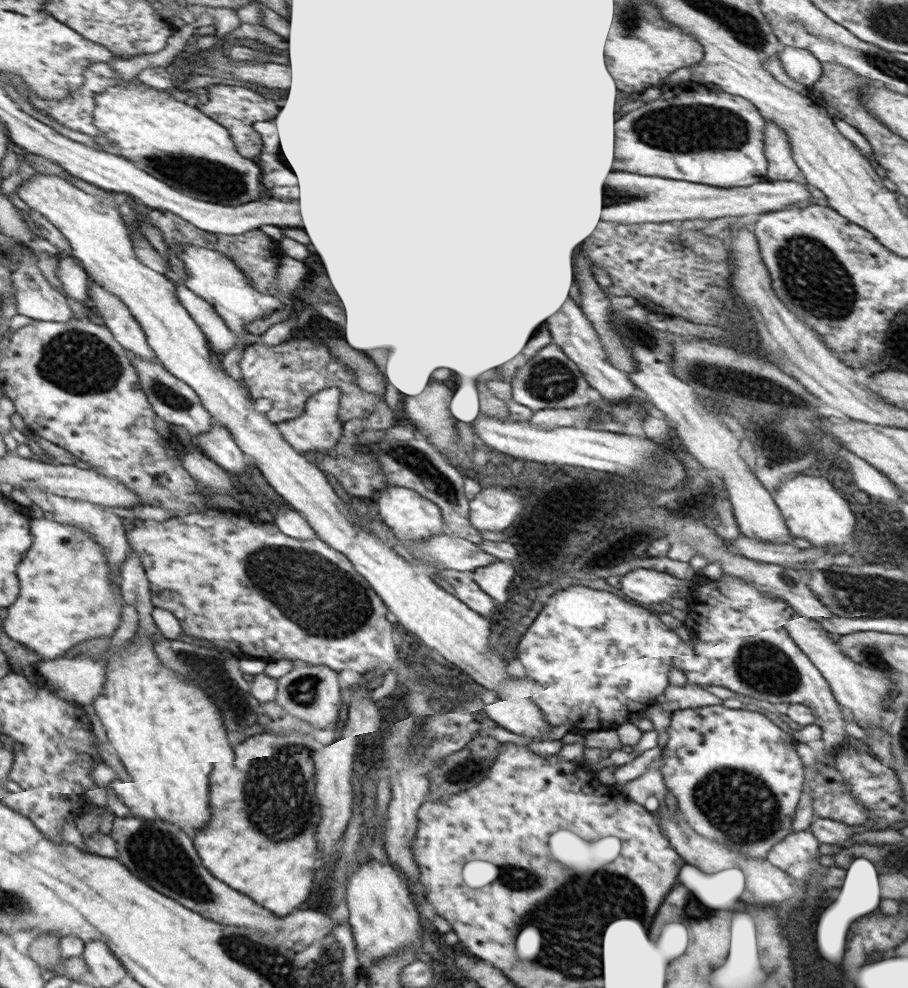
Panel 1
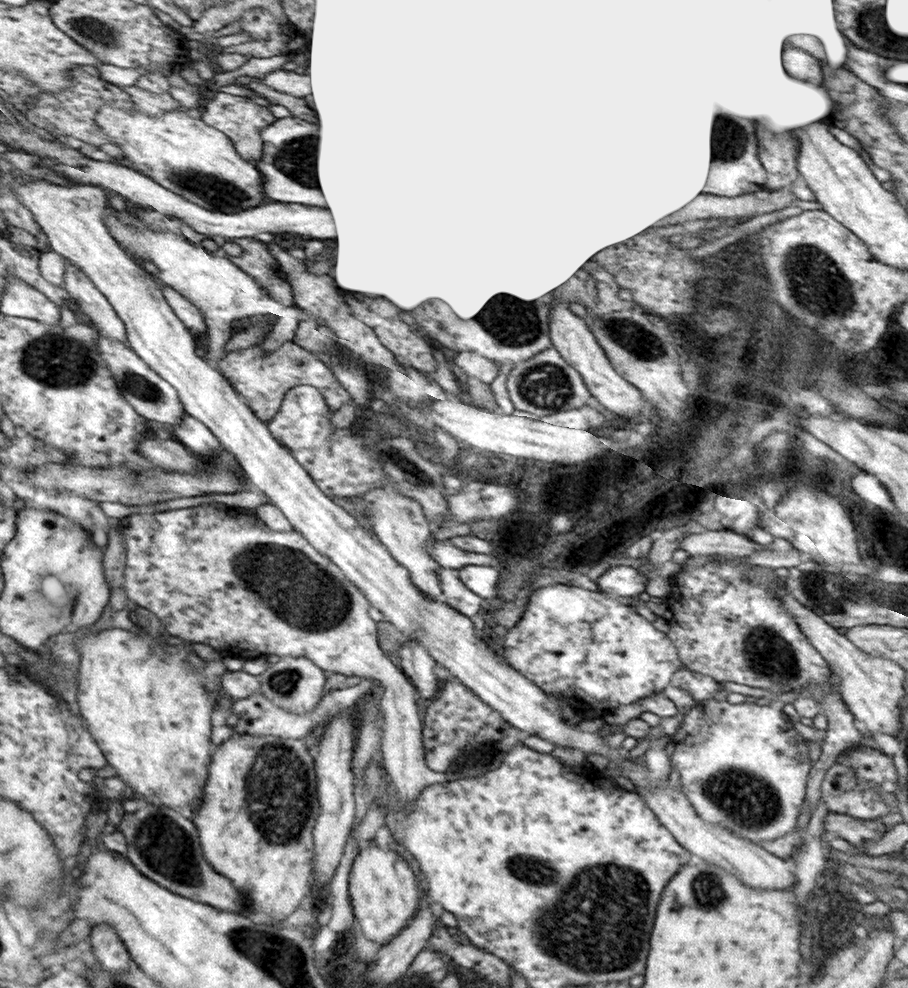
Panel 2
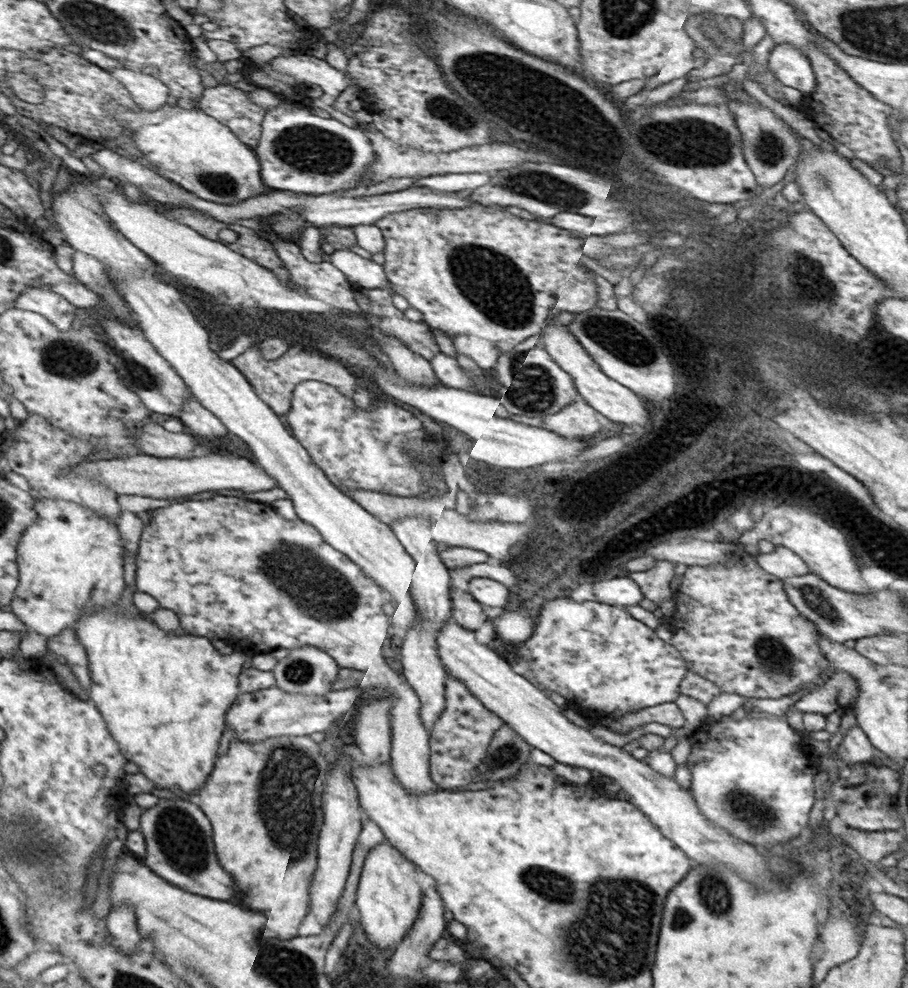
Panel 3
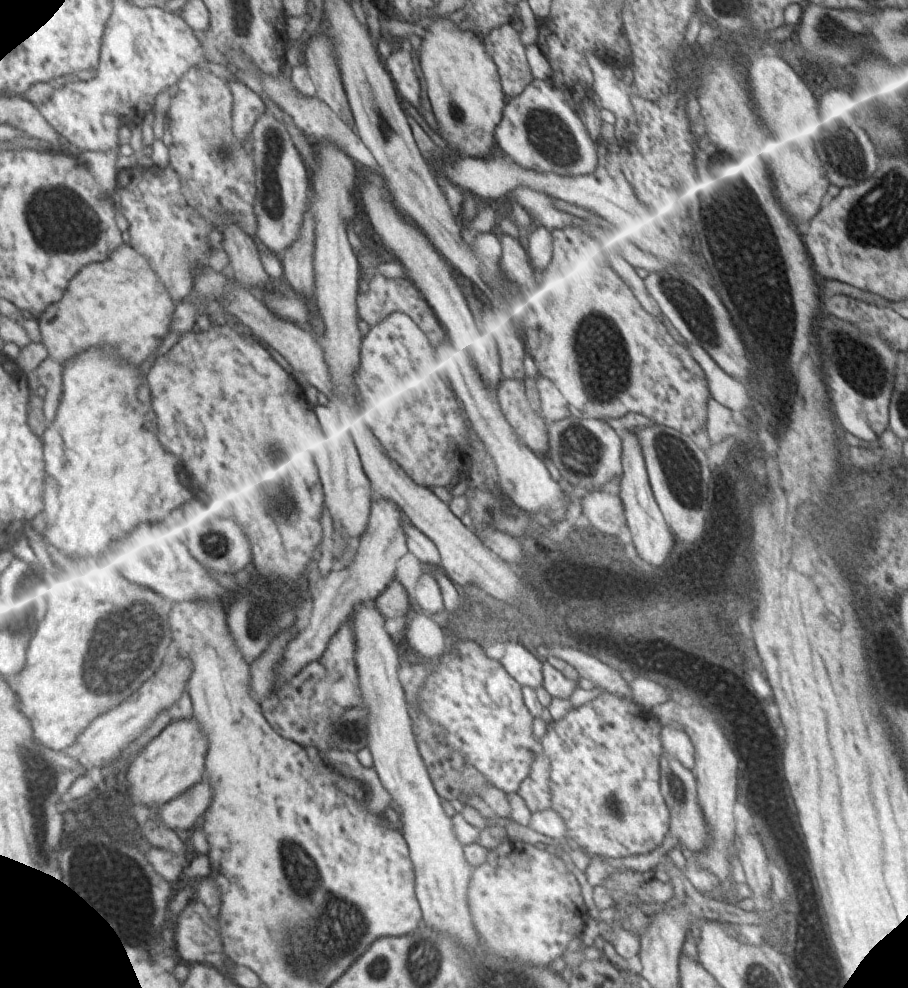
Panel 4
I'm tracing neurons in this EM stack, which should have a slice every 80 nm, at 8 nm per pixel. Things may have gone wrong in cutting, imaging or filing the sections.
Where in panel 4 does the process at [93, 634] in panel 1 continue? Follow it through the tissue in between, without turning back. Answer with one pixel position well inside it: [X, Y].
[119, 303]

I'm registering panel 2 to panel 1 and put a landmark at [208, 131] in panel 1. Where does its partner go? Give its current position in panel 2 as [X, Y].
[206, 138]

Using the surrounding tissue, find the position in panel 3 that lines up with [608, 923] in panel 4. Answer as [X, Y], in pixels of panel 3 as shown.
[836, 742]

